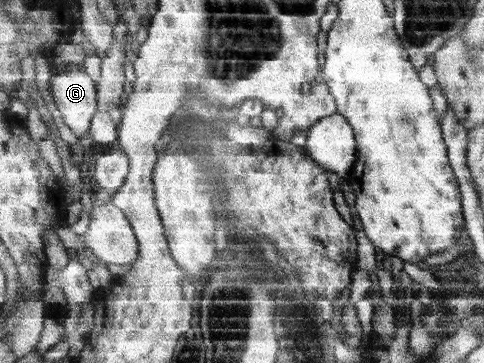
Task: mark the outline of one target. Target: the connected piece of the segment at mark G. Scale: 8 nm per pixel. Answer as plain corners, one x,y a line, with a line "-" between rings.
69,65
64,74
51,81
51,93
64,123
77,139
90,137
92,120
98,111
98,91
84,67

